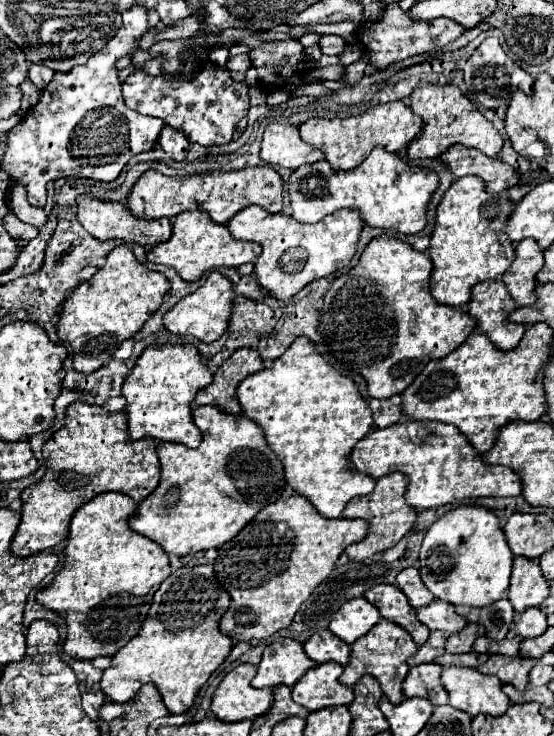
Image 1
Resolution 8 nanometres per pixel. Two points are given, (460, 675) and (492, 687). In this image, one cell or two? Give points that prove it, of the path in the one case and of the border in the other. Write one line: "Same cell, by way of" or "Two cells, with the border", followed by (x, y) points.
Same cell, by way of (477, 678)

